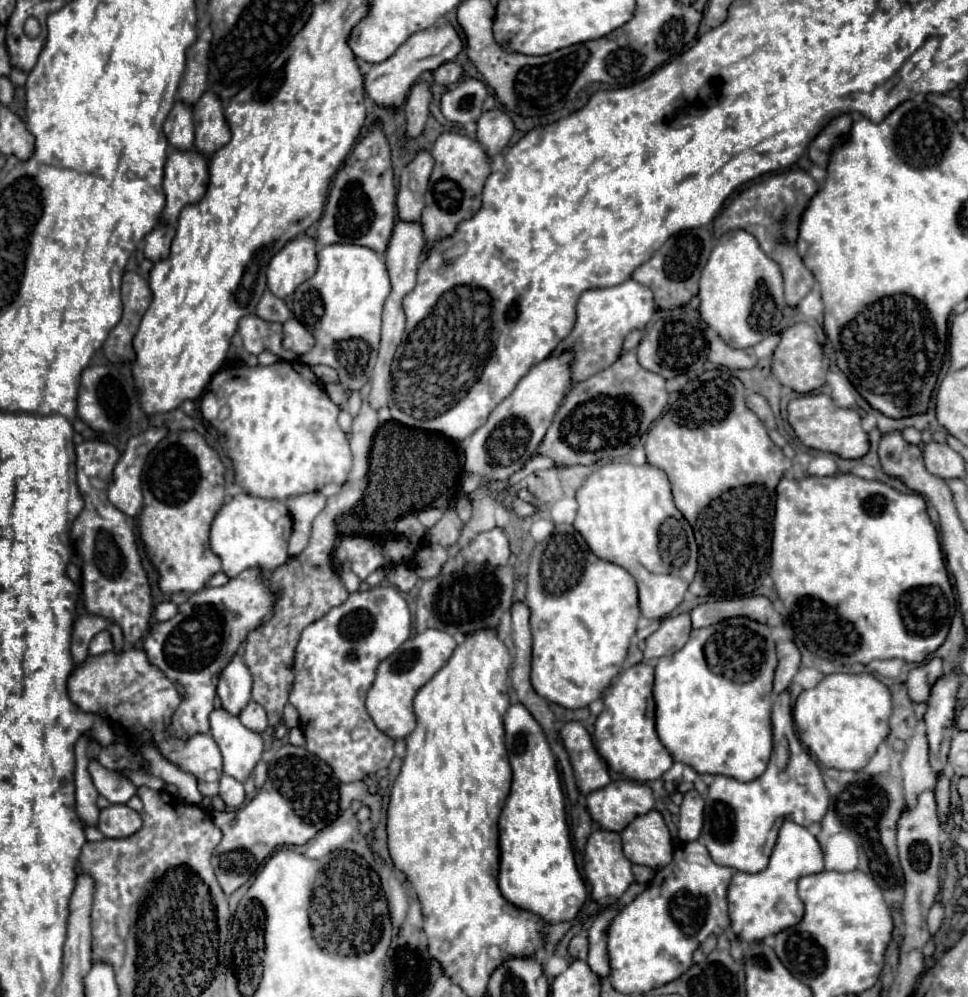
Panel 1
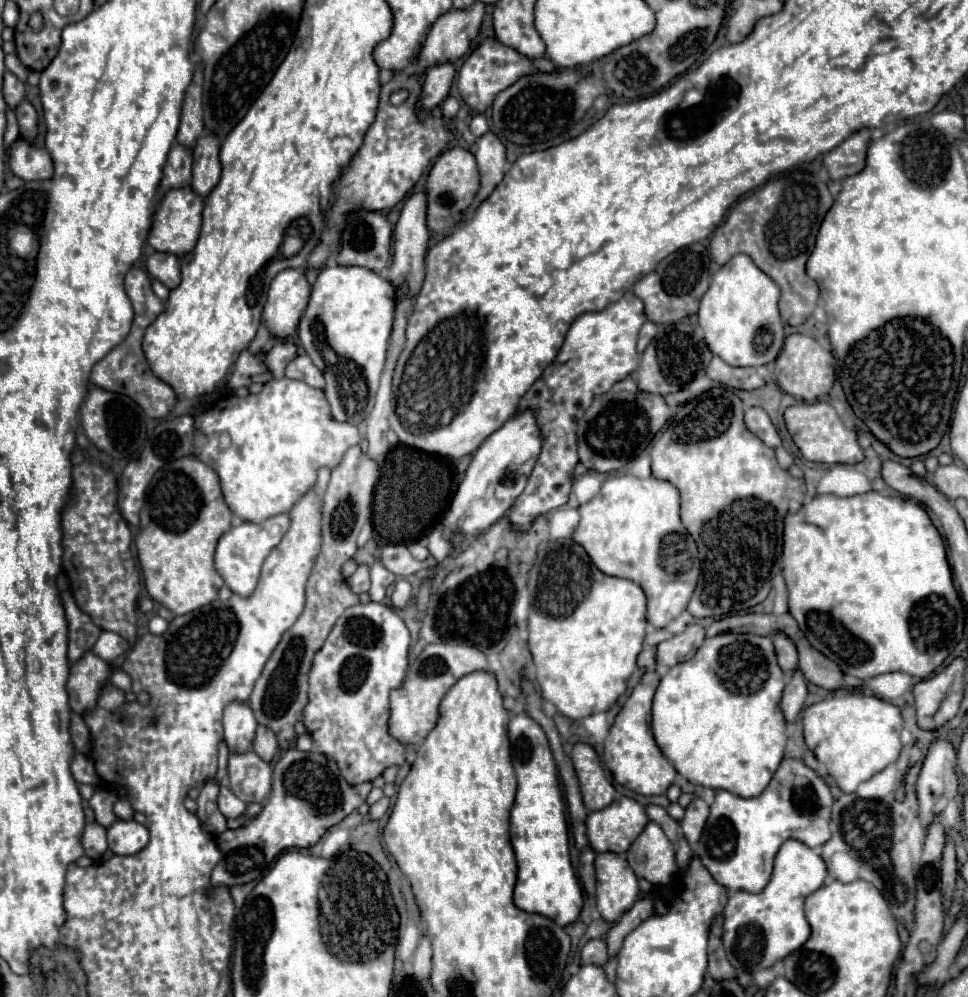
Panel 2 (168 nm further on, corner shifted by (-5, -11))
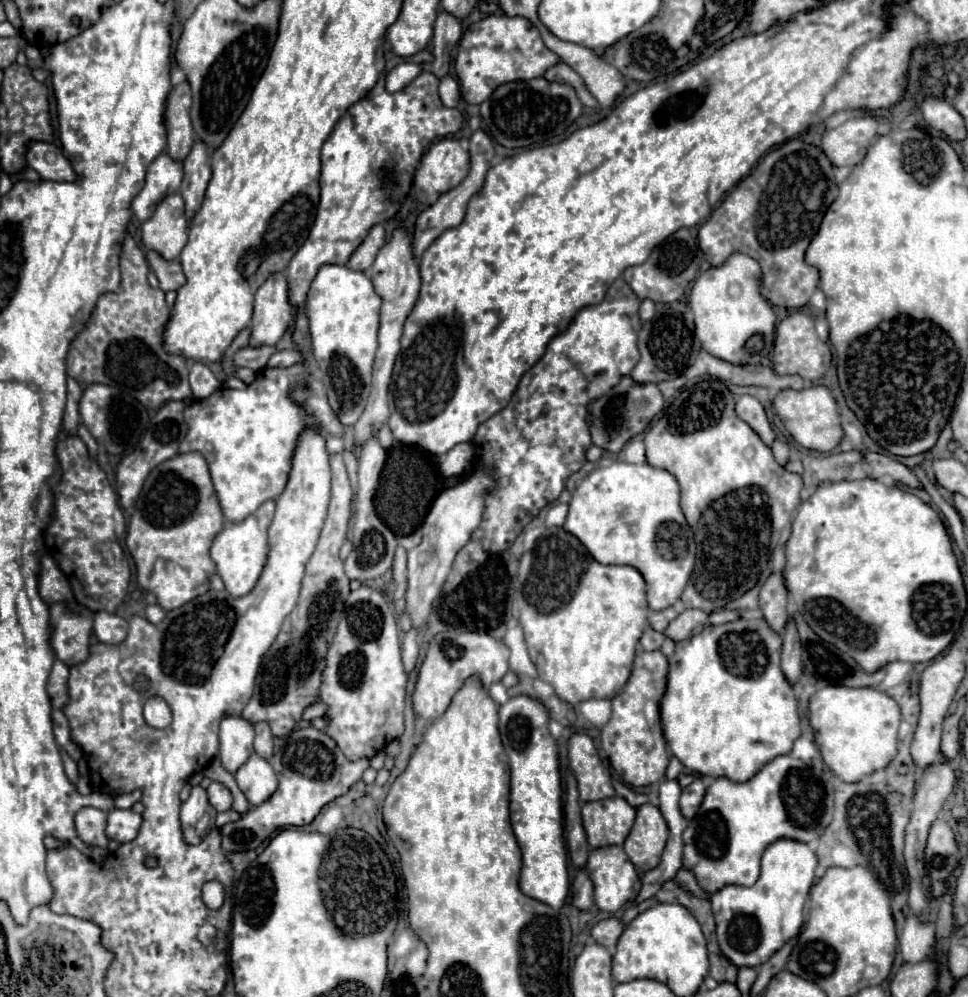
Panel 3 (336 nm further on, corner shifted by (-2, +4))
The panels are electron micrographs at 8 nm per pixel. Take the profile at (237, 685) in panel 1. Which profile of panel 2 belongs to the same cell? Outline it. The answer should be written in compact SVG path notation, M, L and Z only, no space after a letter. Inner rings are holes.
M231 702L223 714L223 738L227 742L229 752L247 752L253 748L257 720L243 702Z

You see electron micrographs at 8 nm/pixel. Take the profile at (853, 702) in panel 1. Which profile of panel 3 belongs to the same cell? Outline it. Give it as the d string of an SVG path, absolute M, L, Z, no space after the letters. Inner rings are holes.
M830 685L810 697L808 709L816 745L822 751L824 763L838 779L846 783L860 781L876 769L886 767L896 755L900 707L890 695L874 687L850 689L844 685Z

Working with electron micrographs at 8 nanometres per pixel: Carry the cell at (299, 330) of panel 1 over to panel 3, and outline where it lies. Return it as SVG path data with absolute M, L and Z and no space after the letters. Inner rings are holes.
M260 345L260 347L244 347L236 351L234 355L224 359L224 371L232 373L236 367L248 367L252 371L262 371L270 359L270 355L276 353L276 347L272 345Z

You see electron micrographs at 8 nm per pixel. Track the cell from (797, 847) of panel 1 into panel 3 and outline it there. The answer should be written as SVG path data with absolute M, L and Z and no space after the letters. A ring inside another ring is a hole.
M778 839L764 851L760 879L752 887L726 885L710 895L720 949L732 963L738 963L736 967L762 965L786 941L798 935L816 865L818 857L806 843L796 839Z

